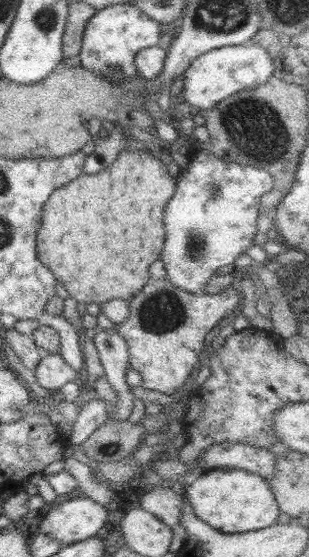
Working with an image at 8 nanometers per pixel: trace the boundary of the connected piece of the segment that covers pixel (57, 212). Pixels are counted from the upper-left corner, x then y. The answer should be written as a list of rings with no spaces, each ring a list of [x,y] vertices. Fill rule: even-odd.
[[[135,150],[134,152],[124,151],[120,152],[117,159],[107,166],[104,170],[97,172],[96,174],[81,174],[74,180],[68,182],[64,186],[57,188],[48,197],[48,200],[44,203],[42,209],[42,226],[40,226],[40,232],[38,232],[37,242],[37,256],[38,261],[42,262],[44,266],[48,266],[48,269],[52,271],[52,275],[56,277],[56,281],[60,282],[62,286],[68,291],[68,295],[72,299],[76,300],[76,303],[88,305],[90,303],[96,303],[102,306],[104,303],[113,299],[131,299],[138,292],[142,291],[142,288],[151,279],[150,276],[150,264],[156,262],[160,258],[160,252],[162,252],[162,246],[164,246],[164,222],[162,222],[162,216],[164,216],[164,206],[166,202],[172,198],[175,188],[175,179],[168,173],[168,169],[164,163],[158,158],[154,158],[147,150]]]

